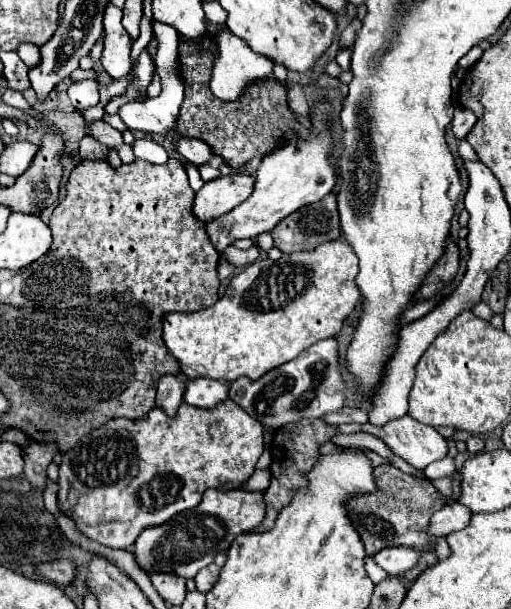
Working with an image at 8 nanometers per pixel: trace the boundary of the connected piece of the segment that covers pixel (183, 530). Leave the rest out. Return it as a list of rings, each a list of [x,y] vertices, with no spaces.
[[[205,491],[201,503],[191,511],[183,511],[159,527],[149,527],[135,541],[135,559],[139,567],[151,571],[171,571],[185,579],[195,577],[199,569],[213,563],[219,551],[227,551],[239,533],[255,529],[265,519],[263,491]]]

